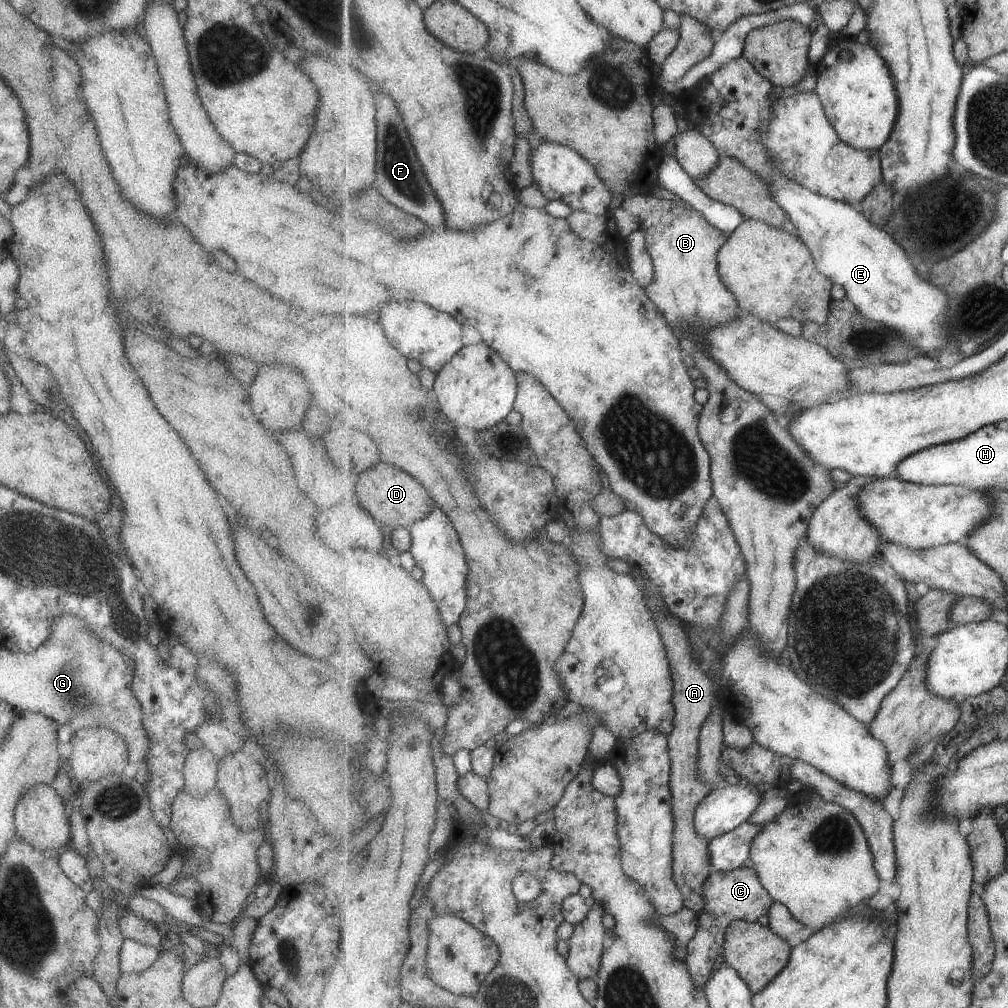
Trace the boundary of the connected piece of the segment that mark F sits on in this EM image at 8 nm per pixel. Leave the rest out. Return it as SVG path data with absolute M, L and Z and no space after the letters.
M379 128L379 144L377 157L377 187L383 196L397 206L406 210L409 215L421 218L428 227L445 224L447 216L443 204L439 204L439 196L429 184L421 159L417 156L415 146L411 144L407 128Z

